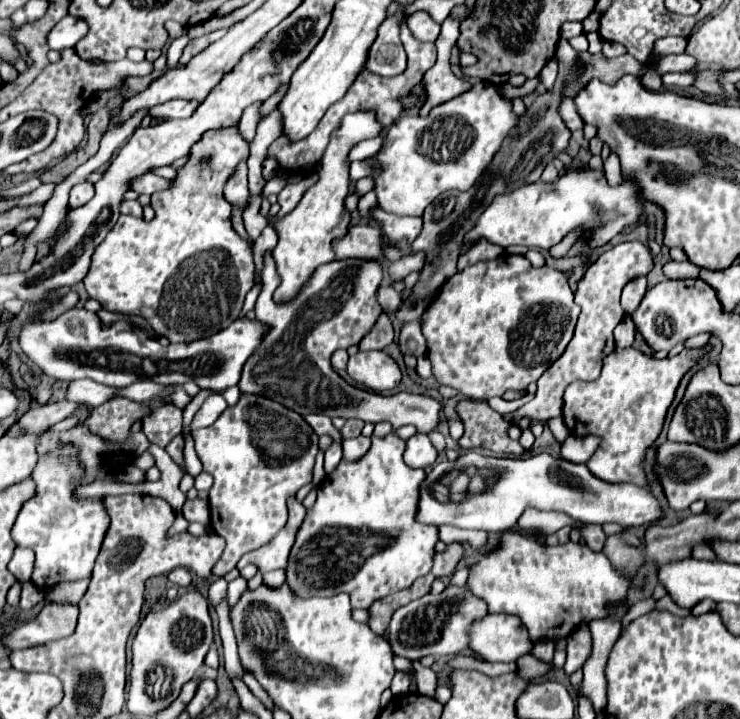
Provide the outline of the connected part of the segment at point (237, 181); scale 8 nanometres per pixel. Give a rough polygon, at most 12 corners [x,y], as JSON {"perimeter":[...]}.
{"perimeter":[[247,164],[239,166],[227,180],[223,196],[239,208],[245,208]]}

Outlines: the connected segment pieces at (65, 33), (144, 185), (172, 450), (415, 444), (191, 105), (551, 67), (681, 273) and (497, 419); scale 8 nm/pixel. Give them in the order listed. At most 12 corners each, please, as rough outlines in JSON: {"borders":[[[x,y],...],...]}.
{"borders":[[[65,16],[47,34],[49,50],[73,48],[83,20]],[[145,174],[133,184],[137,194],[171,188],[171,180],[155,174]],[[175,436],[165,448],[177,464],[183,464],[183,436]],[[427,434],[407,440],[405,464],[427,468],[435,464],[437,450]],[[169,100],[151,108],[153,118],[189,118],[199,100]],[[555,60],[543,66],[539,78],[547,90],[557,76]],[[671,260],[663,272],[669,279],[695,279],[700,268],[689,260]],[[487,402],[455,406],[463,450],[487,448],[519,458],[525,450],[507,434],[511,424]]]}

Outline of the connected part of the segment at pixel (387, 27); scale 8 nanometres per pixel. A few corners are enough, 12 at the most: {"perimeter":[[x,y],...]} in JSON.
{"perimeter":[[405,12],[383,20],[365,70],[397,76],[405,70],[399,40]]}

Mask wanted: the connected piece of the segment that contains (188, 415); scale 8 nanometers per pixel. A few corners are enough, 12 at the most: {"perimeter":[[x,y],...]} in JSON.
{"perimeter":[[201,390],[183,408],[183,436],[191,432],[189,424],[209,394]]}

